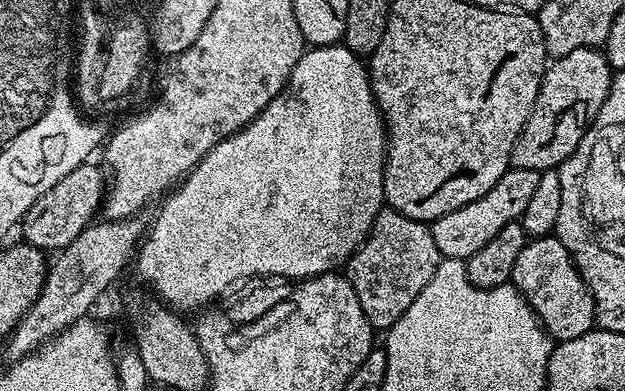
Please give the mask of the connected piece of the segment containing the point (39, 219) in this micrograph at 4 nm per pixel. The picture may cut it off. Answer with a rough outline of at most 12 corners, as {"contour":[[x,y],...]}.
{"contour":[[93,161],[55,181],[19,224],[62,251],[98,218],[107,175]]}

